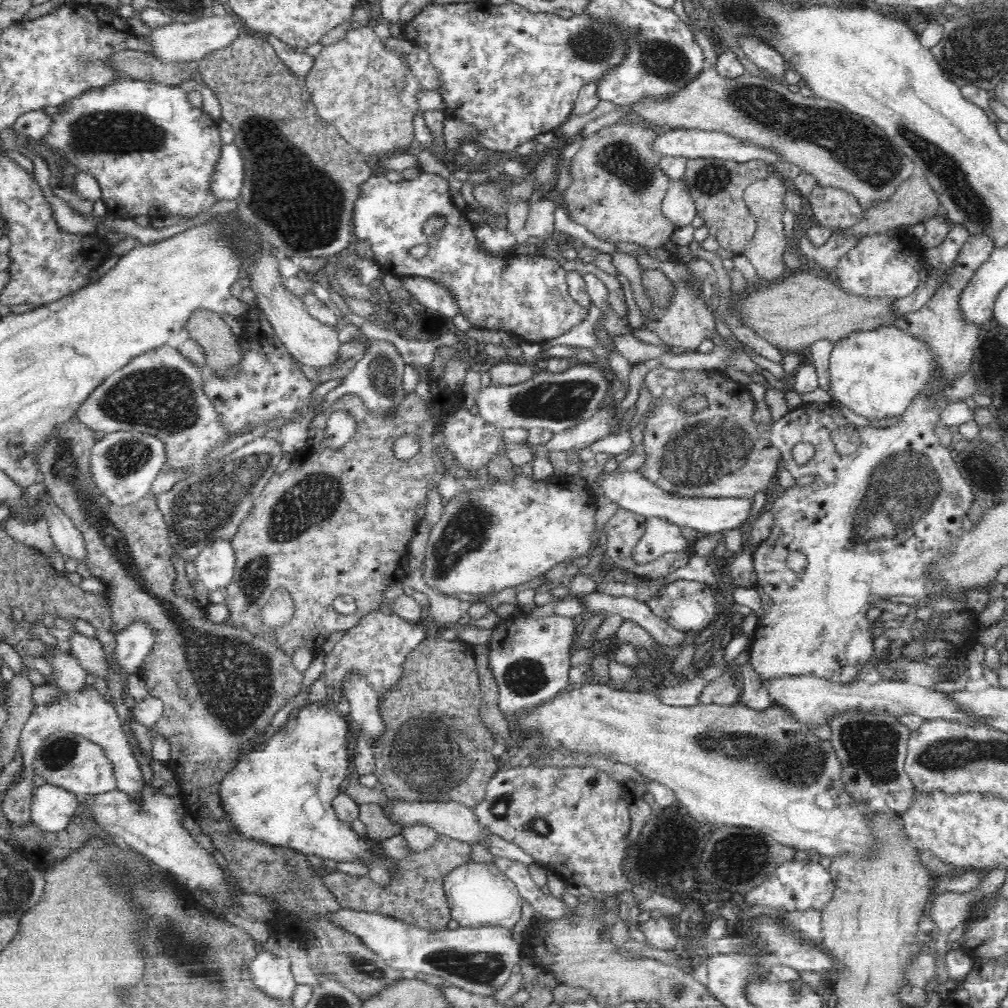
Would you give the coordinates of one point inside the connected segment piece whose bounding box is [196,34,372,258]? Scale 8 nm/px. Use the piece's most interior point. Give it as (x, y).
(297, 169)

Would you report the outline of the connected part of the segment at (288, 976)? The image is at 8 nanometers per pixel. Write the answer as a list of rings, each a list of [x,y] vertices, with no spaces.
[[[268,950],[260,952],[243,968],[264,993],[280,1001],[292,1001],[298,983],[290,970],[290,958],[281,958]]]

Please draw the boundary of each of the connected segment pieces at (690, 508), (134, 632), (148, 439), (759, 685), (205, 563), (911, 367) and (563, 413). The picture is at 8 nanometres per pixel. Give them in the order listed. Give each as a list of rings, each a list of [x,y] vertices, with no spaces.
[[[636,472],[624,474],[603,473],[604,482],[601,490],[612,502],[618,503],[621,508],[642,514],[647,519],[660,518],[679,527],[688,527],[701,534],[724,533],[744,526],[752,508],[752,499],[743,498],[706,498],[706,497],[681,497],[670,494],[668,491],[654,485],[650,480]]]
[[[142,618],[128,624],[115,635],[117,662],[130,675],[140,671],[142,663],[155,643],[155,630]]]
[[[136,431],[106,433],[90,450],[90,469],[98,491],[114,505],[137,503],[149,492],[156,476],[164,470],[166,449],[158,437]]]
[[[749,662],[748,666],[741,670],[741,676],[740,703],[754,710],[764,710],[776,705],[764,683],[760,681],[759,674],[749,666]]]
[[[230,540],[206,544],[194,558],[197,576],[208,590],[226,590],[235,575],[235,550]]]
[[[894,324],[872,331],[852,333],[841,339],[834,346],[829,363],[834,403],[838,401],[866,419],[900,417],[910,407],[914,398],[923,392],[935,374],[933,353],[927,345],[922,340],[901,332]]]
[[[580,364],[564,372],[542,371],[534,378],[511,386],[490,385],[481,388],[477,405],[479,414],[498,428],[543,428],[556,433],[590,421],[601,407],[608,390],[607,372],[600,366]]]

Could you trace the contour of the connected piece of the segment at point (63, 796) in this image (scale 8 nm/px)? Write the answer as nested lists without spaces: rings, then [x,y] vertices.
[[[56,784],[37,786],[31,802],[32,821],[46,832],[59,832],[70,826],[81,803],[76,795]]]

